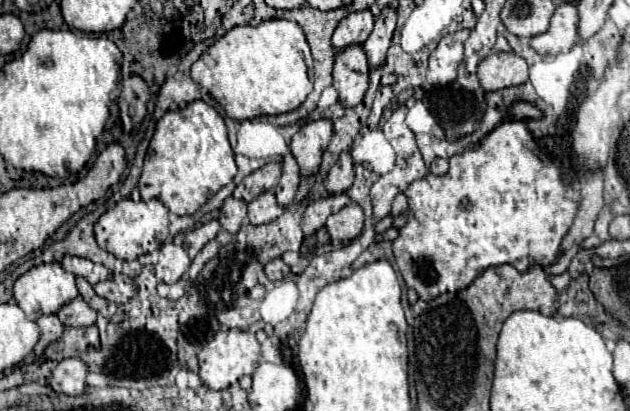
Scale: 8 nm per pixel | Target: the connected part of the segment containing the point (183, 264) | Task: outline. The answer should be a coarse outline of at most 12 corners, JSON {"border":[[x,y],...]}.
{"border":[[163,244],[155,276],[173,284],[187,272],[191,258],[183,246]]}

